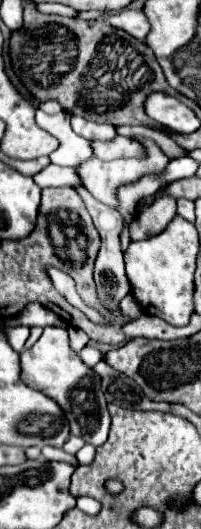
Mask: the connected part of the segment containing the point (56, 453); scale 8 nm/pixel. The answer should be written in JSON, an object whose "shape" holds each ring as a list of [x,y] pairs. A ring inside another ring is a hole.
{"shape":[[[44,446],[44,448],[42,448],[42,456],[44,456],[46,460],[64,460],[64,462],[70,462],[70,464],[78,466],[78,460],[76,460],[72,454],[66,454],[62,448]]]}

